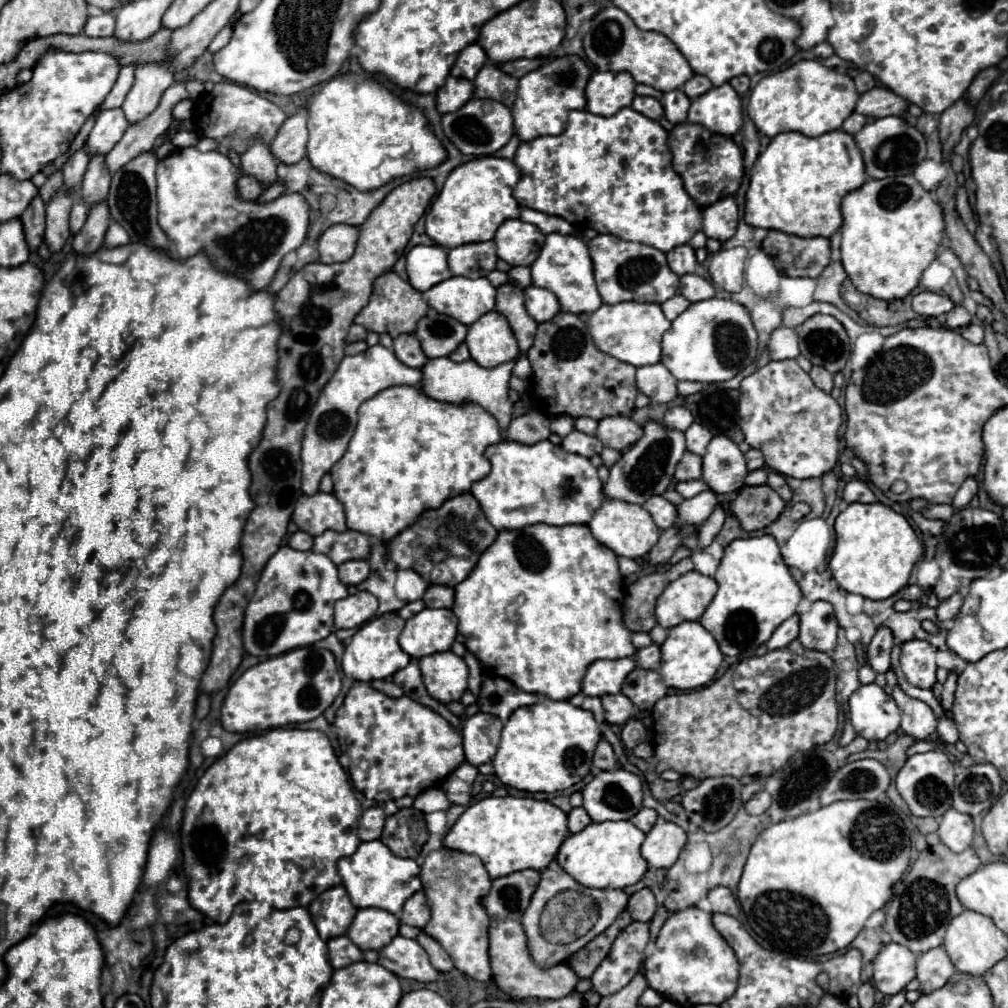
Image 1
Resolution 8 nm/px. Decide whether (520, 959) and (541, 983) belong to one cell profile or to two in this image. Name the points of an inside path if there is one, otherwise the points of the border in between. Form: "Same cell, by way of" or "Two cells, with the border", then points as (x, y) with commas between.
Same cell, by way of (530, 971)

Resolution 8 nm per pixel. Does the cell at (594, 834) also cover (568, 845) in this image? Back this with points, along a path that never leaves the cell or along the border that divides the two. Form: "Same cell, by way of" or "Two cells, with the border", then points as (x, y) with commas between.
Same cell, by way of (581, 841)

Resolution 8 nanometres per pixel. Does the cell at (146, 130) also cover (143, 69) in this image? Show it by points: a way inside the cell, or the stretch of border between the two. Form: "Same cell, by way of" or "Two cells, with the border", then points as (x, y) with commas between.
Two cells, with the border (131, 125), (137, 124), (150, 116), (150, 114), (153, 114), (154, 110), (158, 108), (158, 104), (161, 102), (166, 90), (177, 84), (177, 81)

